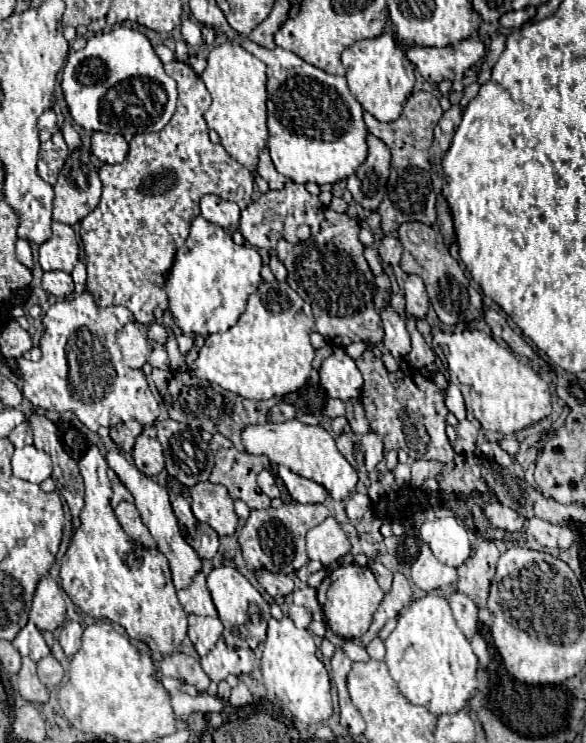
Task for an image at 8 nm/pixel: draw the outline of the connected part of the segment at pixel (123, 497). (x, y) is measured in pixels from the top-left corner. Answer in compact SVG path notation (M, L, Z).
M109 469L109 479L111 479L111 489L113 489L113 497L111 497L111 507L117 507L121 501L133 501L131 493L125 489L125 485L119 481L119 477Z

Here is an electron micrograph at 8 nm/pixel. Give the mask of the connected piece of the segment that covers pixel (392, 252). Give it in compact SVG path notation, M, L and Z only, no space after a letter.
M395 233L385 235L383 241L381 241L381 245L379 245L379 255L381 255L381 259L383 259L385 263L389 263L389 265L395 267L395 265L399 265L399 261L401 261L401 253L403 253L403 247L401 247L397 235L395 235Z

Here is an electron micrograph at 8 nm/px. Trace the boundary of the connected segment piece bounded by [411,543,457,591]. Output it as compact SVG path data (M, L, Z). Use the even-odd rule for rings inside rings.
M423 543L419 549L419 557L411 567L413 583L423 591L433 591L457 581L457 569L449 567L429 551L429 545Z

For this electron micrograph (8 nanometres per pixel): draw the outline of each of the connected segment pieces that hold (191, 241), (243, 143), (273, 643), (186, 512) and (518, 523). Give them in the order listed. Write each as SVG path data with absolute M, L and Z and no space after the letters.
M201 215L191 221L187 243L177 249L175 261L167 273L163 289L169 297L169 311L175 325L185 335L211 335L227 331L245 309L247 297L257 291L261 281L261 257L249 245L235 245L231 235L209 223Z
M225 41L213 47L207 55L207 69L201 75L207 91L213 97L211 107L205 113L209 129L215 129L221 137L225 151L255 171L257 155L267 145L267 93L265 93L265 65L241 47L237 41Z
M289 617L269 619L261 657L261 673L267 691L275 693L301 723L317 725L331 717L331 685L325 665L317 659L317 645L309 631L299 631Z
M177 497L173 501L173 511L179 519L179 529L185 541L197 551L201 559L213 559L219 551L219 535L209 527L201 527L191 511L191 503L185 497Z
M499 503L487 505L485 515L487 515L487 519L491 521L493 527L499 527L499 529L509 531L509 533L519 531L525 525L525 517L521 517L517 511L509 509L509 507L503 507Z

